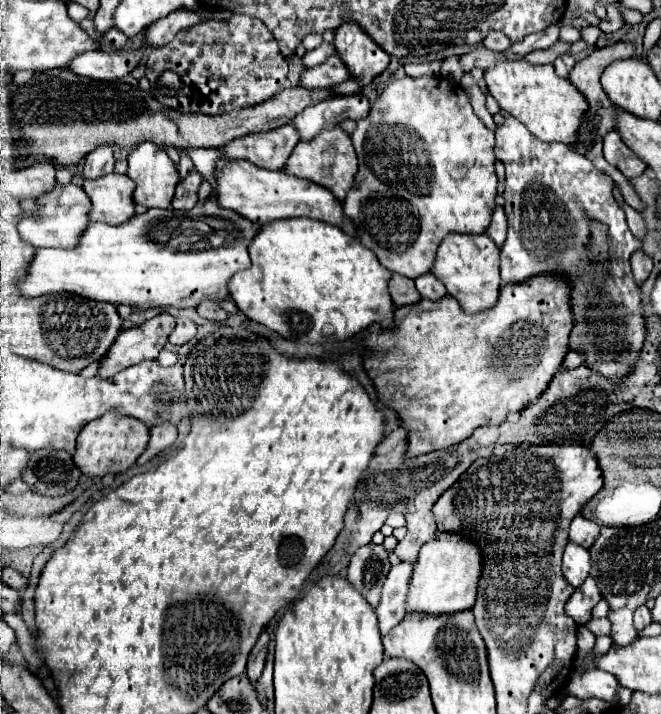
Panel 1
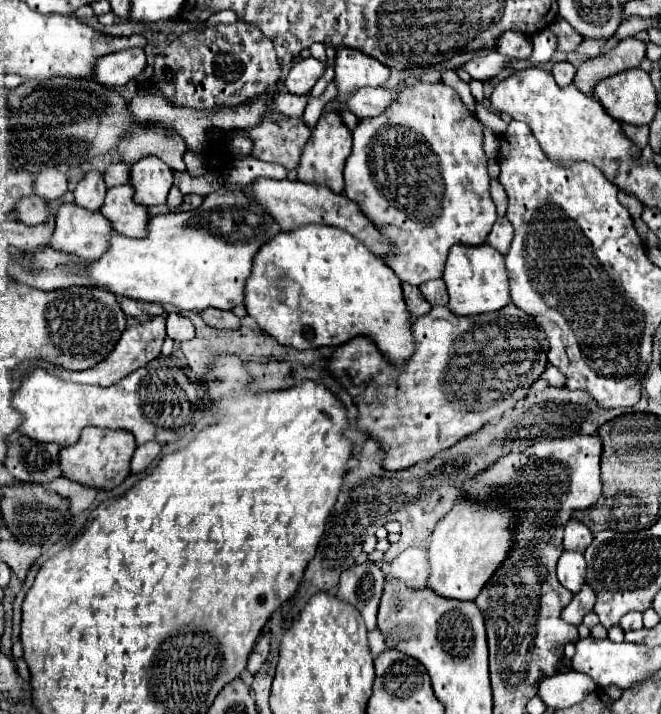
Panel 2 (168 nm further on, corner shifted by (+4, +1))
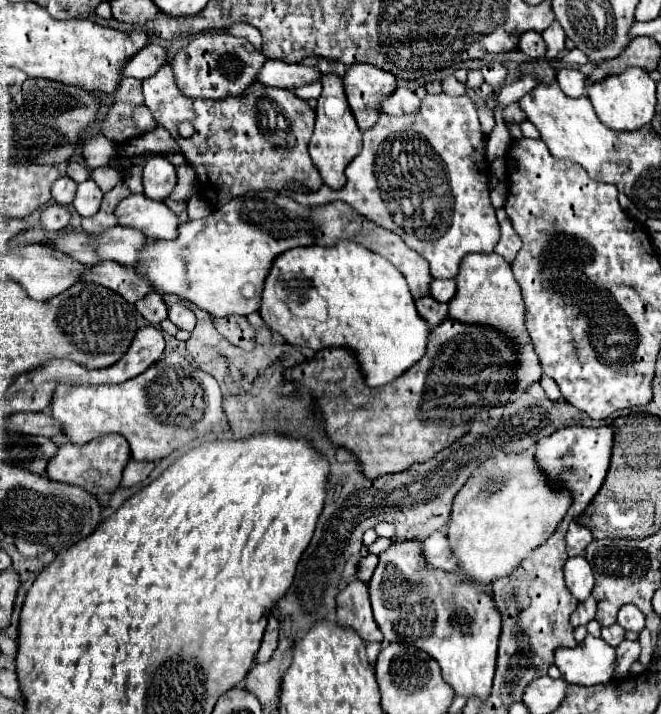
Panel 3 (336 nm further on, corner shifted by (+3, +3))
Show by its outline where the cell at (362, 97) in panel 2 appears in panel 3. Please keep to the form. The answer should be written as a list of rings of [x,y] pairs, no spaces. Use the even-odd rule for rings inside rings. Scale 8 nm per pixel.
[[[397,87],[389,97],[385,97],[379,103],[377,111],[387,113],[387,115],[403,115],[403,113],[413,113],[417,105],[419,105],[419,97],[411,89]]]

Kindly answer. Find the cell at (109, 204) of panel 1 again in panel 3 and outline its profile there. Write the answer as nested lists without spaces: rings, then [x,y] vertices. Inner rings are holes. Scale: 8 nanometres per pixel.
[[[131,193],[115,207],[119,225],[141,229],[149,241],[177,237],[177,215],[163,201],[149,201],[141,193]]]

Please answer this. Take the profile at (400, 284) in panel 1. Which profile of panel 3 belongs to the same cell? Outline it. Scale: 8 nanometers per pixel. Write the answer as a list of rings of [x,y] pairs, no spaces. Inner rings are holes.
[[[429,295],[415,299],[415,305],[417,305],[419,315],[429,323],[429,327],[439,325],[447,317],[447,303],[439,303]]]

